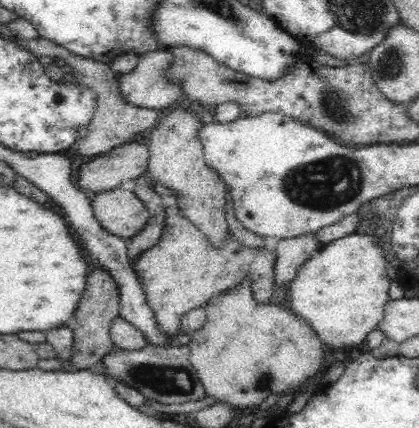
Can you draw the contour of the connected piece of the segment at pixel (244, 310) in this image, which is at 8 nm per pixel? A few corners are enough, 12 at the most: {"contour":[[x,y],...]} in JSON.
{"contour":[[250,278],[209,299],[189,360],[238,408],[302,390],[322,340],[256,307]]}

